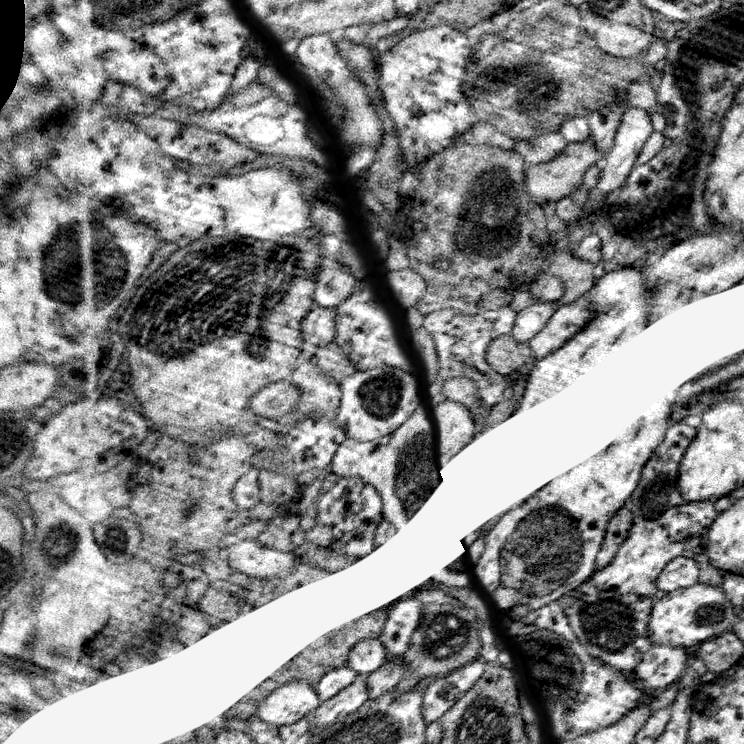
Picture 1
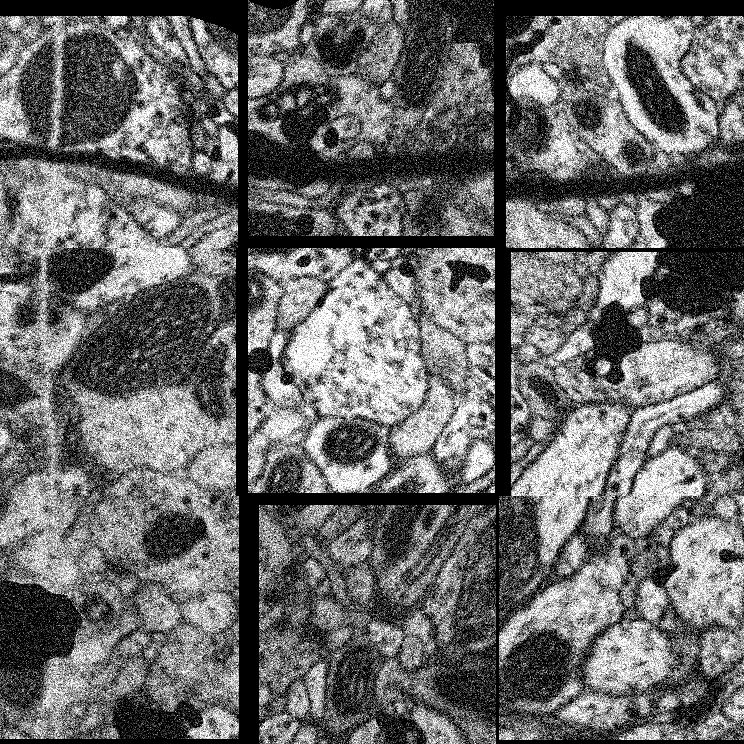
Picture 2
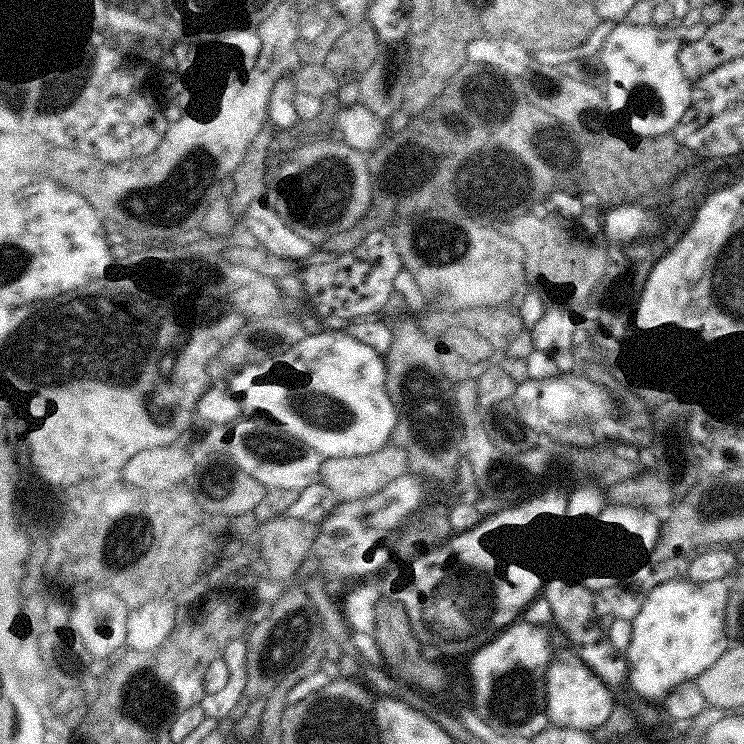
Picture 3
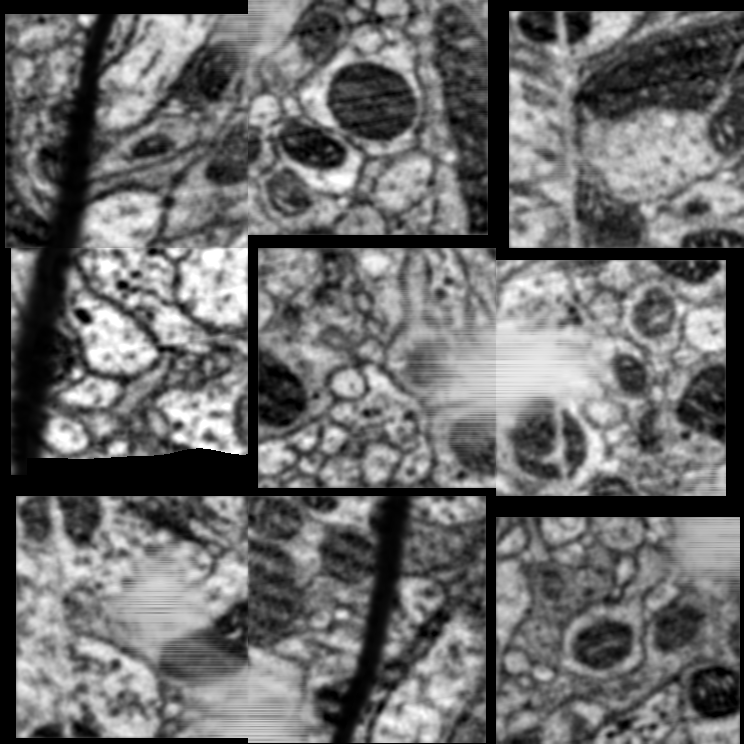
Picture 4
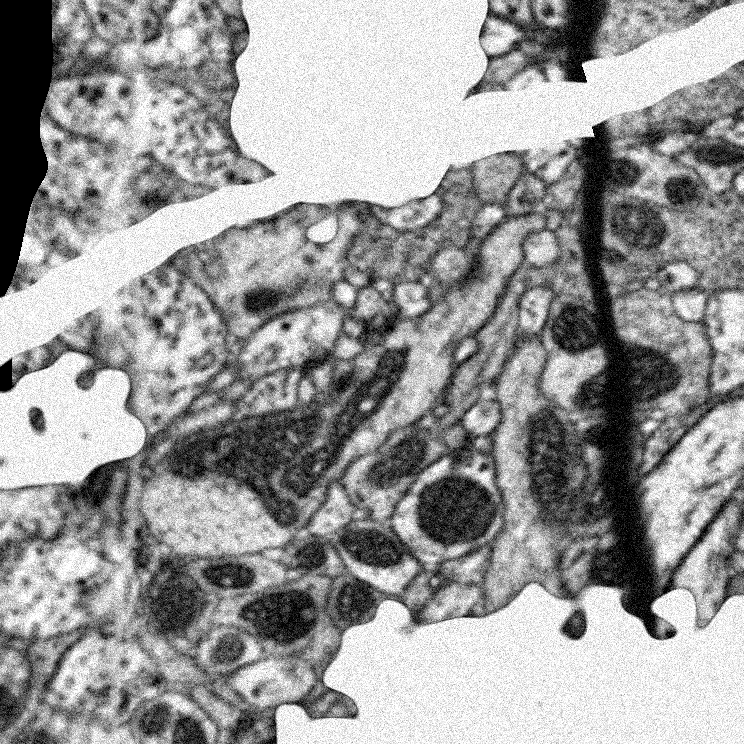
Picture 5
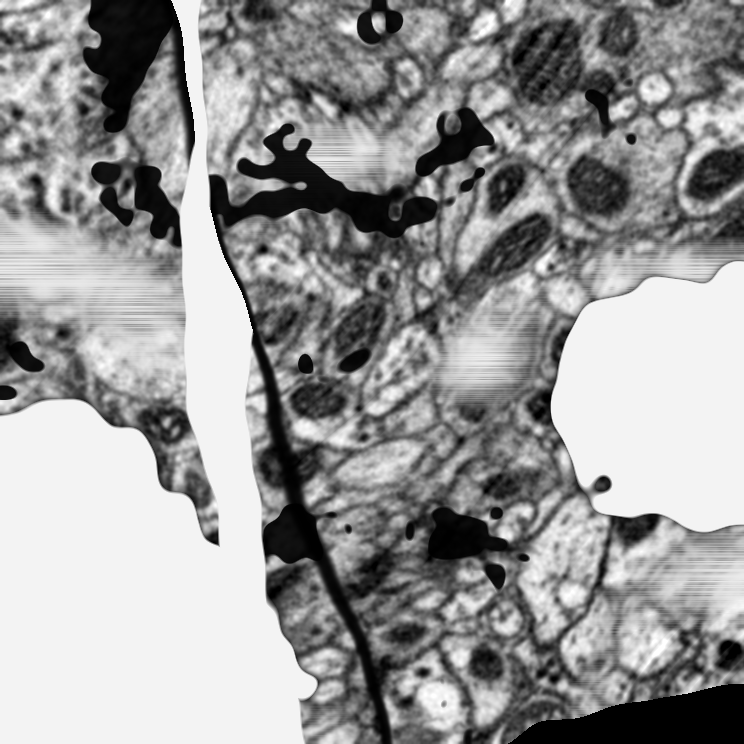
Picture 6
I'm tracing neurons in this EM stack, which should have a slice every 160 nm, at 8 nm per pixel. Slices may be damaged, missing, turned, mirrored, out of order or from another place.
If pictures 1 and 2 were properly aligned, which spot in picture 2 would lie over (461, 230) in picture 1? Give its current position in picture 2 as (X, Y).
(457, 228)

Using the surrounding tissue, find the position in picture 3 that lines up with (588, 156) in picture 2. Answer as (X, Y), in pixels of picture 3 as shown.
(551, 125)

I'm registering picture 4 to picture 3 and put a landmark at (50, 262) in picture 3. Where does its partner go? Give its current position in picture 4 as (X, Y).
(128, 732)

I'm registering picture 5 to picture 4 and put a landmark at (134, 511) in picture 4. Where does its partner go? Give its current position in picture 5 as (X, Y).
(215, 106)

